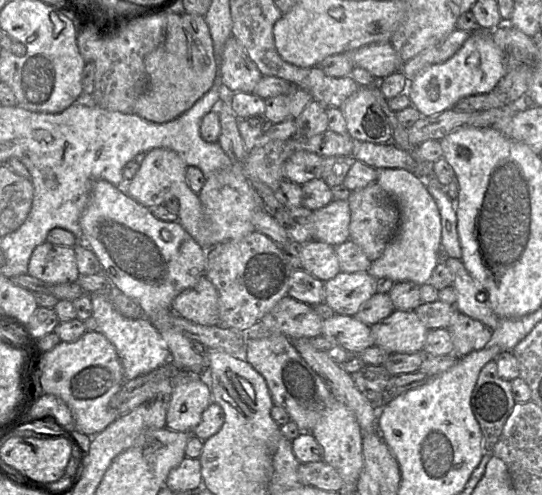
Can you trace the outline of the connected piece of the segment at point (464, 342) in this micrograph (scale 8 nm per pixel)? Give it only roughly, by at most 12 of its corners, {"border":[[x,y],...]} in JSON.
{"border":[[461,312],[446,329],[458,358],[483,349],[487,326]]}

